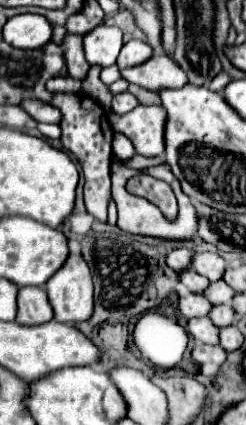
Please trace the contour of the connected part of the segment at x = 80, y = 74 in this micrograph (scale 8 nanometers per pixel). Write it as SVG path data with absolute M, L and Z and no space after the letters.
M66 35L64 39L64 57L68 65L68 73L72 79L82 81L90 69L90 63L84 59L84 47L82 47L82 37L80 35Z

